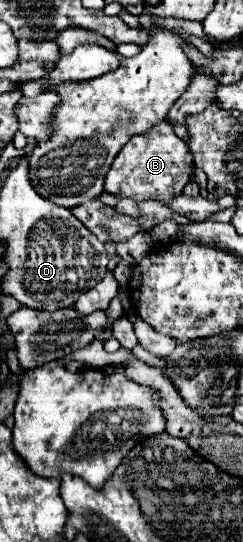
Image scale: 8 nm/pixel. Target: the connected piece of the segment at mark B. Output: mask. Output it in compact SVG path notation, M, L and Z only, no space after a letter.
M163 120L161 124L155 124L147 134L133 136L119 150L119 156L113 160L105 176L105 190L121 198L167 202L171 200L171 196L183 192L185 184L191 180L193 170L195 164L191 150L179 136L175 136L173 126Z

